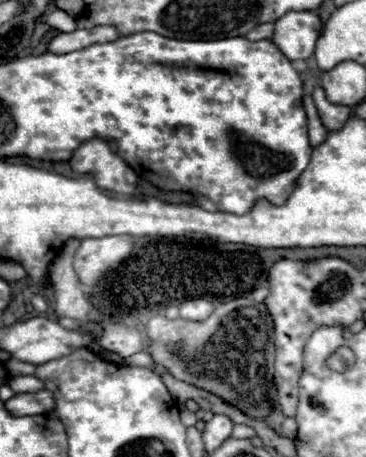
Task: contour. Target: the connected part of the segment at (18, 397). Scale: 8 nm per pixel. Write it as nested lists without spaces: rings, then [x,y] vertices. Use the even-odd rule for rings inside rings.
[[[47,390],[39,392],[25,392],[25,394],[15,394],[5,402],[5,410],[11,416],[33,416],[33,414],[47,414],[55,408],[53,396]]]

